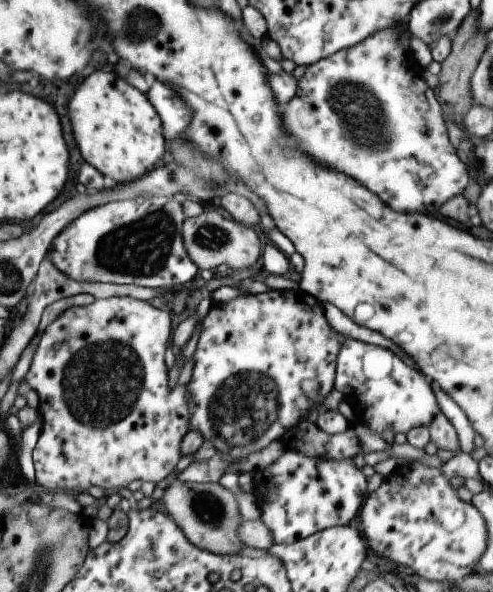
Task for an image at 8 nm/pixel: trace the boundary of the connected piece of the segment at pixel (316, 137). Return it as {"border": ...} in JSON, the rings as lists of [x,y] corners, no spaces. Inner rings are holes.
{"border":[[[402,19],[396,22],[392,28],[378,30],[378,32],[370,34],[364,40],[360,40],[360,42],[356,42],[356,44],[348,48],[340,48],[334,54],[330,54],[326,58],[320,58],[320,60],[306,66],[303,76],[298,79],[298,84],[296,84],[296,94],[288,100],[288,104],[284,106],[284,112],[281,112],[281,114],[284,116],[284,128],[292,134],[292,138],[300,140],[306,150],[314,152],[312,158],[316,158],[316,162],[326,162],[328,166],[334,166],[342,174],[350,176],[352,180],[356,180],[358,184],[364,186],[370,194],[374,194],[382,204],[386,204],[390,210],[432,215],[436,214],[440,206],[449,198],[462,194],[469,176],[465,164],[458,159],[455,148],[452,147],[450,140],[448,140],[446,127],[442,121],[440,105],[434,96],[433,90],[425,83],[423,68],[414,59],[408,33],[407,21]]]}

